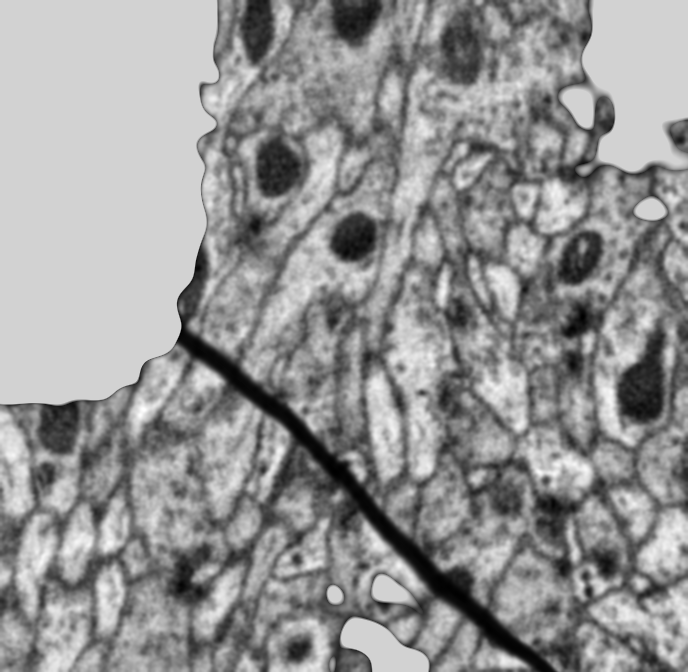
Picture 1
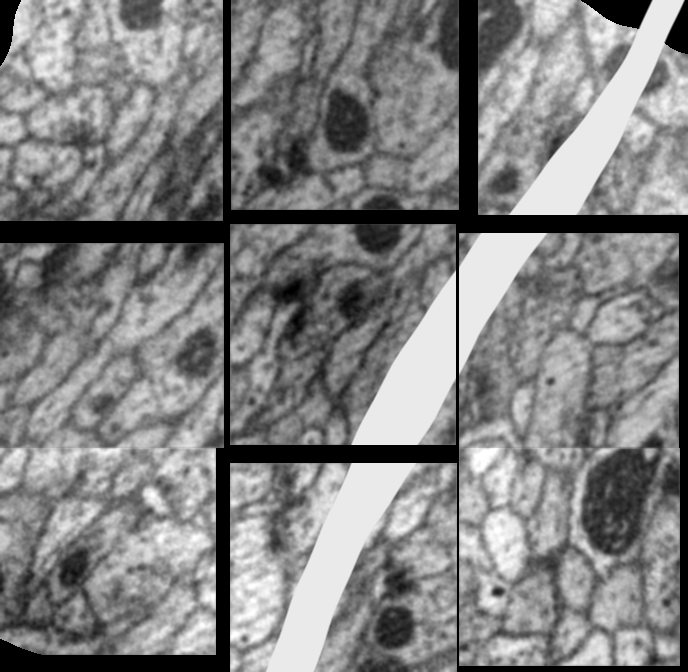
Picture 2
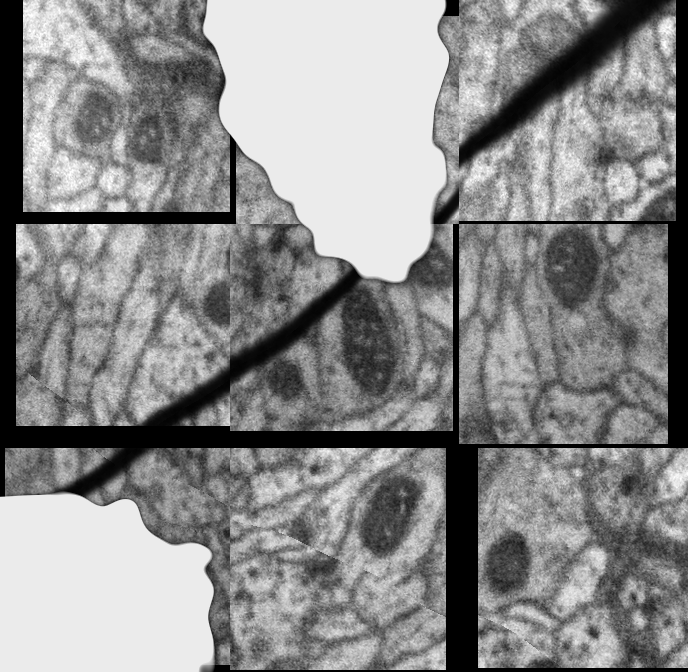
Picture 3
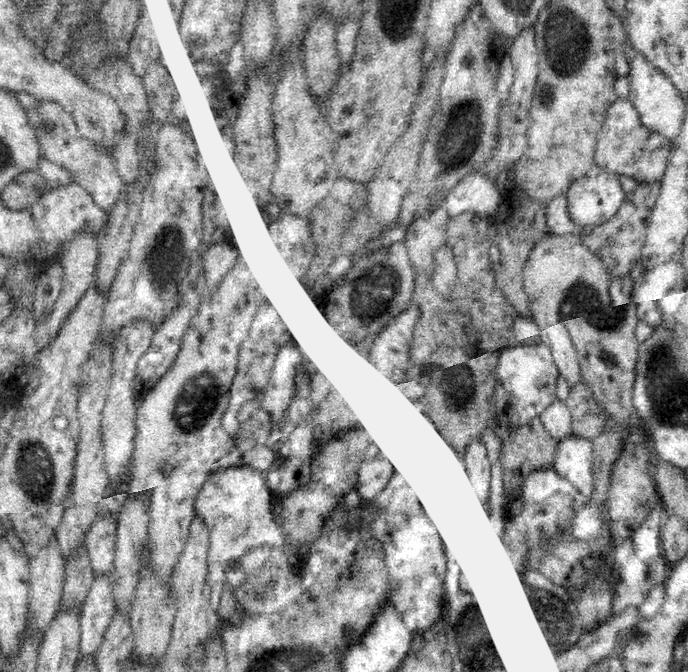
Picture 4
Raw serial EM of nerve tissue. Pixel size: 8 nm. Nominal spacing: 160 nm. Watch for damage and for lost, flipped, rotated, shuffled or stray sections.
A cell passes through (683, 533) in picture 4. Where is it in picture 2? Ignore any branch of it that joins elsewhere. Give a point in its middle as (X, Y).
(573, 628)

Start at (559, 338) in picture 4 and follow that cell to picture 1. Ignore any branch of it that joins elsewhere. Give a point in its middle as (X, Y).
(506, 287)

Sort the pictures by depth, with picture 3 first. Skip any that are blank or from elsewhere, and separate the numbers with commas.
3, 1, 2, 4

